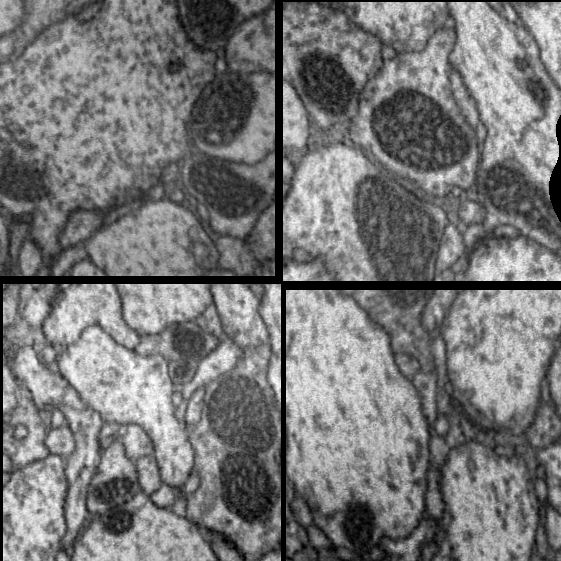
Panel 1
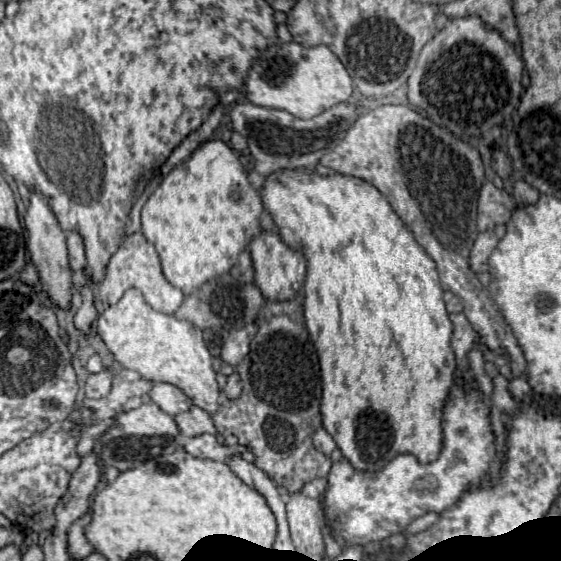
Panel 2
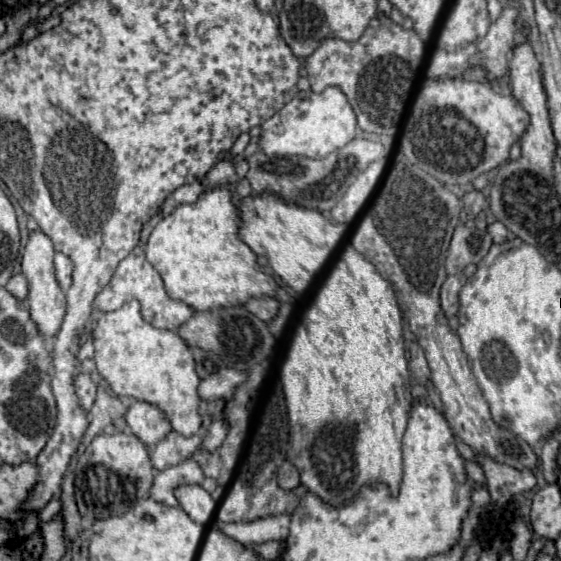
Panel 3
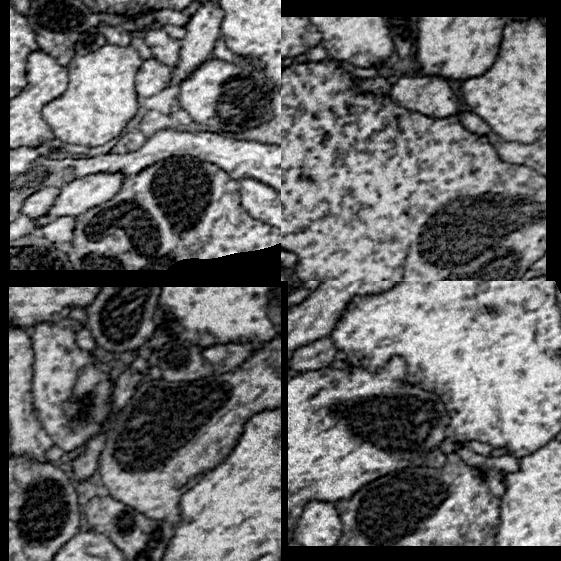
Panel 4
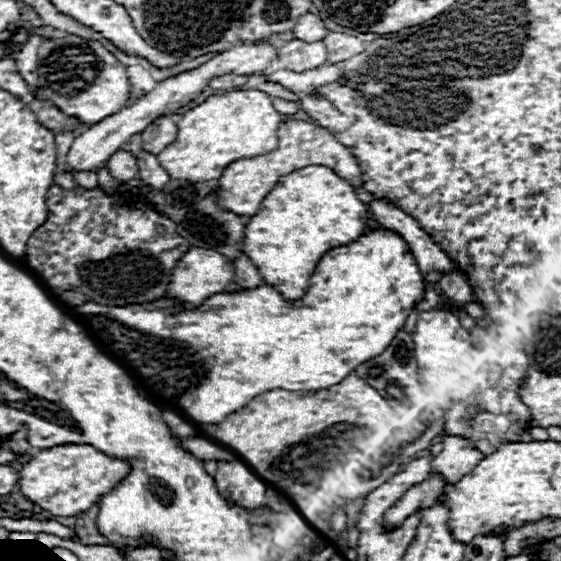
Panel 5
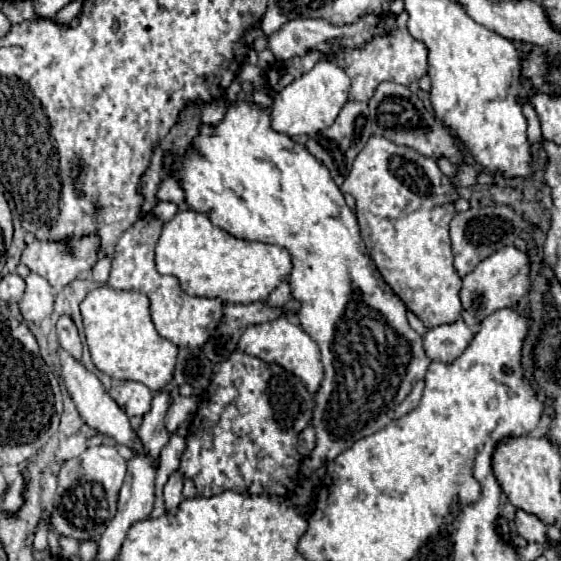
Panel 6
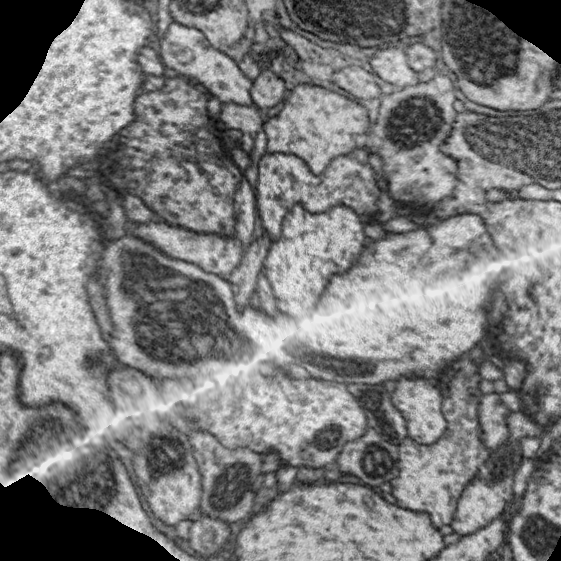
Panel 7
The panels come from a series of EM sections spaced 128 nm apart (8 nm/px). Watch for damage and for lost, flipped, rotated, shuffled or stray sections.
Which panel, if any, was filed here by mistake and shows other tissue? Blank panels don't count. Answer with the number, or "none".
none

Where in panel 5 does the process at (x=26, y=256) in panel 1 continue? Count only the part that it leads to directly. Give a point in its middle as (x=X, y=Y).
(x=297, y=56)

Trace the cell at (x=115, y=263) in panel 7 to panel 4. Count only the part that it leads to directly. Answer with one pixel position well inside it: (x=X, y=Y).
(x=323, y=434)

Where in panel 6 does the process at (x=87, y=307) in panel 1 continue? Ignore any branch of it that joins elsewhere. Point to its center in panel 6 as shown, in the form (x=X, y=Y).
(x=188, y=321)

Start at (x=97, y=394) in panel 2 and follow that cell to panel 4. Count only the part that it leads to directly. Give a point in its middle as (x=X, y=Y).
(x=131, y=141)

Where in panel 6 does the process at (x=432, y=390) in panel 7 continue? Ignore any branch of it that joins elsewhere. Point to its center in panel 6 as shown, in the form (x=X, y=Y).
(x=303, y=107)

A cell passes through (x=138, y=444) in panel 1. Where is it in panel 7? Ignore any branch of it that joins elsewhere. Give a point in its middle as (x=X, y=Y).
(x=267, y=89)

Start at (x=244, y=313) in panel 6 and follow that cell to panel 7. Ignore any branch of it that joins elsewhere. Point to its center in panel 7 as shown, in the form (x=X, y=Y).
(x=244, y=280)

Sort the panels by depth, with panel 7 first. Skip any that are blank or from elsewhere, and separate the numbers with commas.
7, 6, 5, 4, 3, 2, 1

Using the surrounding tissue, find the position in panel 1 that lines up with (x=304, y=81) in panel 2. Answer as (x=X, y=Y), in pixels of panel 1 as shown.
(x=246, y=113)

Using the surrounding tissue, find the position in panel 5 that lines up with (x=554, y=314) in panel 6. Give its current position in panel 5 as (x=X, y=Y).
(x=203, y=550)

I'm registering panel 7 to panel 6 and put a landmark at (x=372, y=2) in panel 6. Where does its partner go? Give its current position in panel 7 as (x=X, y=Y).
(x=467, y=509)

